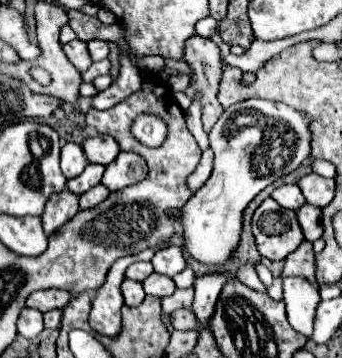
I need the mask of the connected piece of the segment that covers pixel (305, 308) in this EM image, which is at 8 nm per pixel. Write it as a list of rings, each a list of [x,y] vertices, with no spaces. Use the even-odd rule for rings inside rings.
[[[285,277],[283,279],[283,301],[287,305],[287,319],[291,327],[305,337],[313,333],[315,309],[321,301],[319,289],[315,283],[303,277]]]

